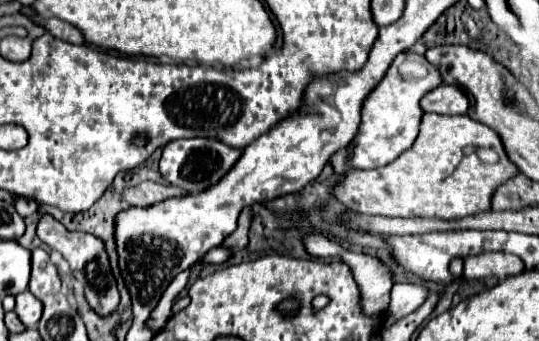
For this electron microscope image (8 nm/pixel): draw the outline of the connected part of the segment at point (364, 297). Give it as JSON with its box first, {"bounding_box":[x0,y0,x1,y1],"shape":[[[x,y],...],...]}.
{"bounding_box":[339,251,393,315],"shape":[[[343,251],[339,255],[353,271],[357,283],[361,285],[361,303],[367,315],[383,313],[389,307],[389,293],[393,287],[393,271],[381,259],[367,253]]]}

